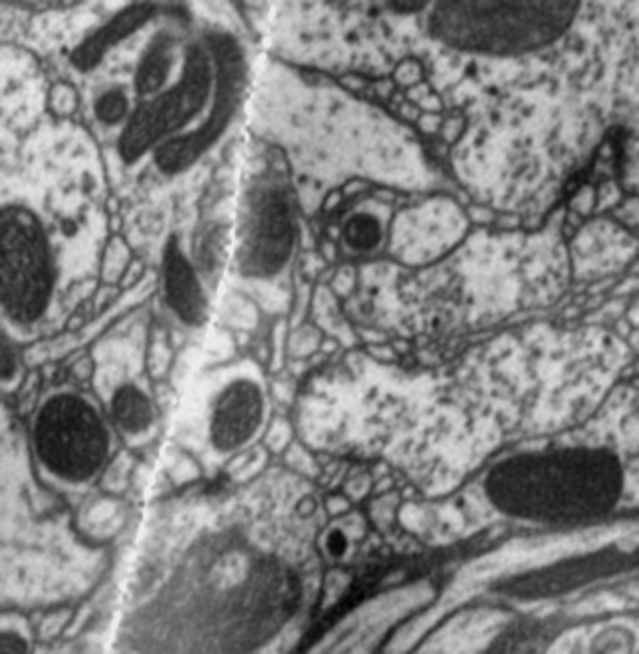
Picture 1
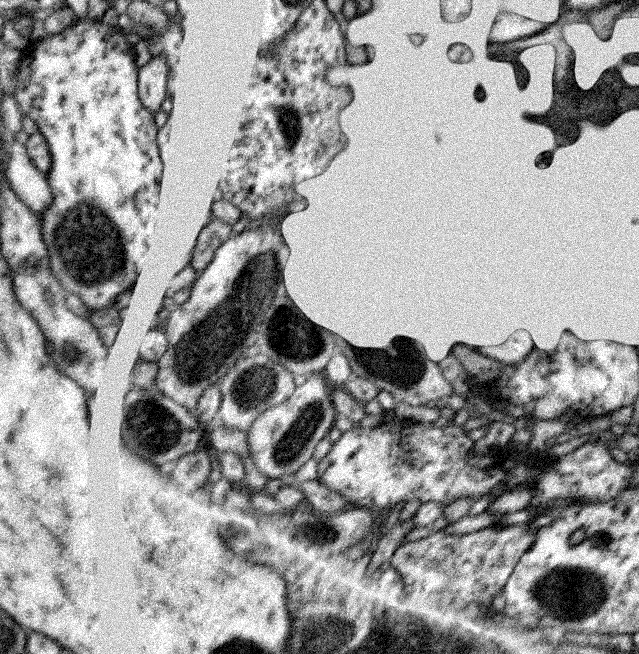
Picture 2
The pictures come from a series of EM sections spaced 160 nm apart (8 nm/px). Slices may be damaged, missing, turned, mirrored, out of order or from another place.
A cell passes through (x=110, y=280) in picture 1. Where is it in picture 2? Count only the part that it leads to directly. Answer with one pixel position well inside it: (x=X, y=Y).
(x=214, y=237)

